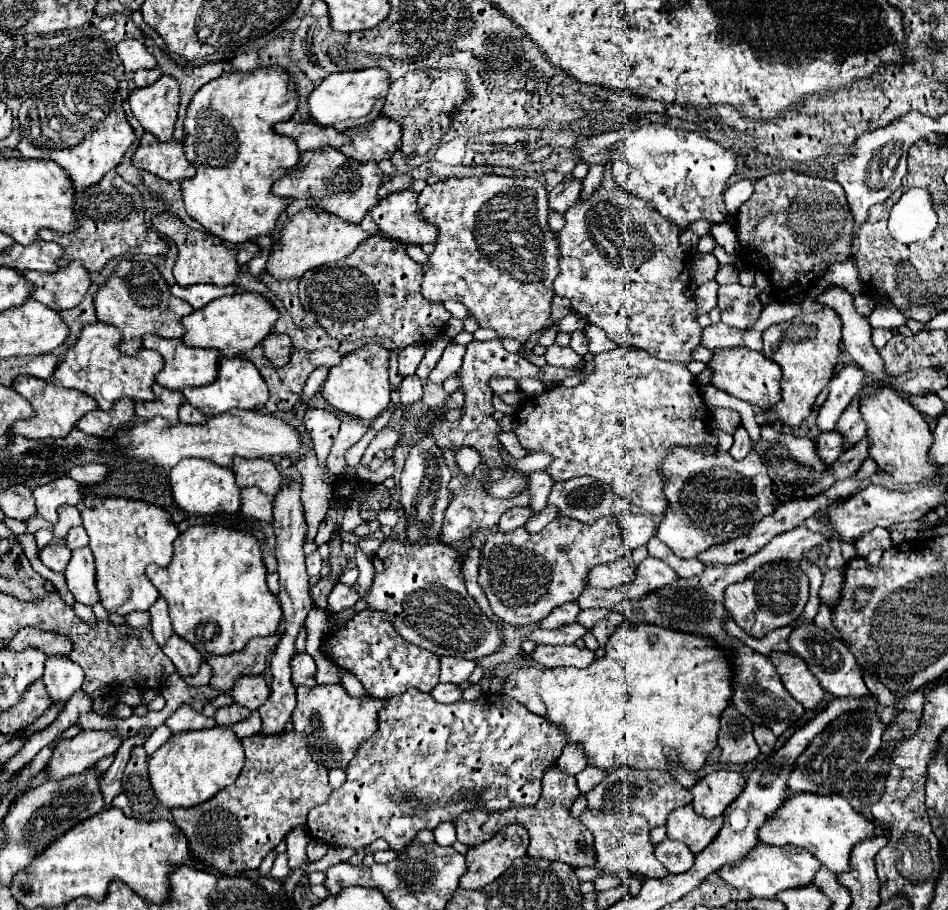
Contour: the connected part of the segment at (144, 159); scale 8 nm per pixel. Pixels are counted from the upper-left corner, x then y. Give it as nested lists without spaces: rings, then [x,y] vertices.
[[[143,134],[133,164],[167,182],[183,182],[195,176],[195,166],[185,158],[183,142],[159,142],[153,134]]]

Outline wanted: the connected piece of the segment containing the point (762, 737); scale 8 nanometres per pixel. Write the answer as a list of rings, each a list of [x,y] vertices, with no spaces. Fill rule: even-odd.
[[[753,726],[753,736],[755,736],[755,742],[763,754],[769,754],[777,742],[775,734],[765,726]]]

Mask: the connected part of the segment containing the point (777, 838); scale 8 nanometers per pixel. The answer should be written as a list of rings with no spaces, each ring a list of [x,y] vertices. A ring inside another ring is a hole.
[[[799,792],[791,794],[783,806],[765,820],[765,824],[757,830],[759,840],[769,846],[799,846],[809,850],[817,860],[821,860],[823,866],[827,866],[831,872],[841,874],[849,870],[849,852],[853,844],[873,836],[873,824],[853,810],[847,798],[839,794],[811,794],[811,792]]]

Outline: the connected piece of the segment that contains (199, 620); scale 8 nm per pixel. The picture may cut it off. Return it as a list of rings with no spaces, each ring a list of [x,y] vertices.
[[[217,524],[189,526],[175,540],[175,554],[169,568],[149,566],[147,576],[169,604],[169,616],[175,634],[191,642],[201,654],[237,652],[245,648],[255,636],[271,636],[279,630],[283,612],[277,604],[277,598],[267,588],[267,570],[261,558],[259,542],[247,532],[237,532]]]

